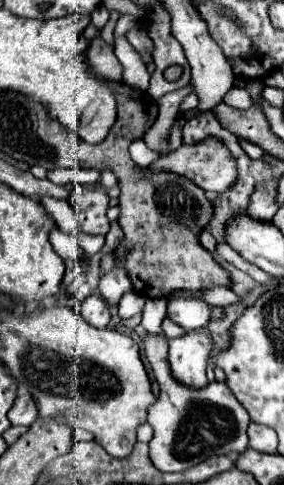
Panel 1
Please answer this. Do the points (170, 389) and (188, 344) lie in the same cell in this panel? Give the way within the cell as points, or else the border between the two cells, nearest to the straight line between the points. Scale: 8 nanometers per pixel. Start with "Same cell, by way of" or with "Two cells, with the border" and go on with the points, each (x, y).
Two cells, with the border (168, 338), (169, 350), (167, 361), (175, 381), (191, 389), (198, 390), (208, 387), (210, 383)

